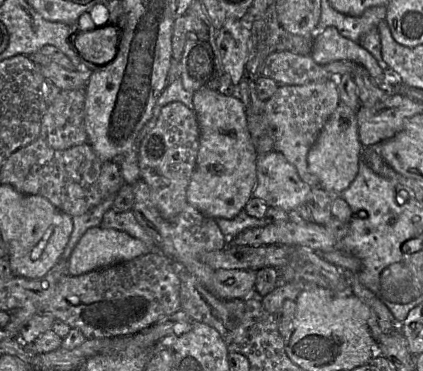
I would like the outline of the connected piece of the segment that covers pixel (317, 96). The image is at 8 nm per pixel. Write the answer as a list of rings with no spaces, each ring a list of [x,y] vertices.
[[[333,76],[329,79],[318,81],[318,82],[311,82],[304,85],[280,85],[278,90],[275,94],[266,100],[266,112],[268,114],[269,121],[272,124],[272,128],[275,134],[275,150],[282,153],[284,157],[296,168],[299,177],[302,181],[306,182],[311,187],[320,187],[318,178],[310,171],[307,156],[311,149],[311,147],[315,144],[321,130],[323,129],[325,123],[330,118],[330,116],[334,113],[338,105],[340,104],[340,95],[339,95],[339,87],[338,87],[338,78],[334,78]]]

